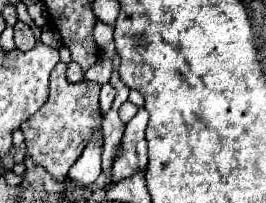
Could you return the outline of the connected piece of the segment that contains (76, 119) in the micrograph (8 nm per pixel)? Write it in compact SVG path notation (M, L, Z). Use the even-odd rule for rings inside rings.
M59 62L49 78L49 98L27 122L21 124L25 136L27 154L39 166L43 166L55 180L65 182L69 168L77 162L83 148L91 142L93 132L101 126L103 114L99 108L99 84L97 82L67 82L65 64Z

